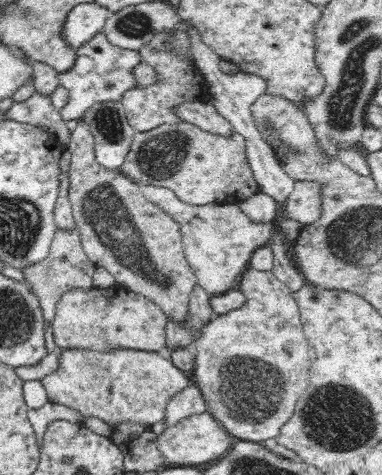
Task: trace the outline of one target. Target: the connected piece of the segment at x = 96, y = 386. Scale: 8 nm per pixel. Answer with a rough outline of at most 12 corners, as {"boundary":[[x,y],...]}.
{"boundary":[[58,349],[49,401],[154,425],[193,384],[165,353]]}

